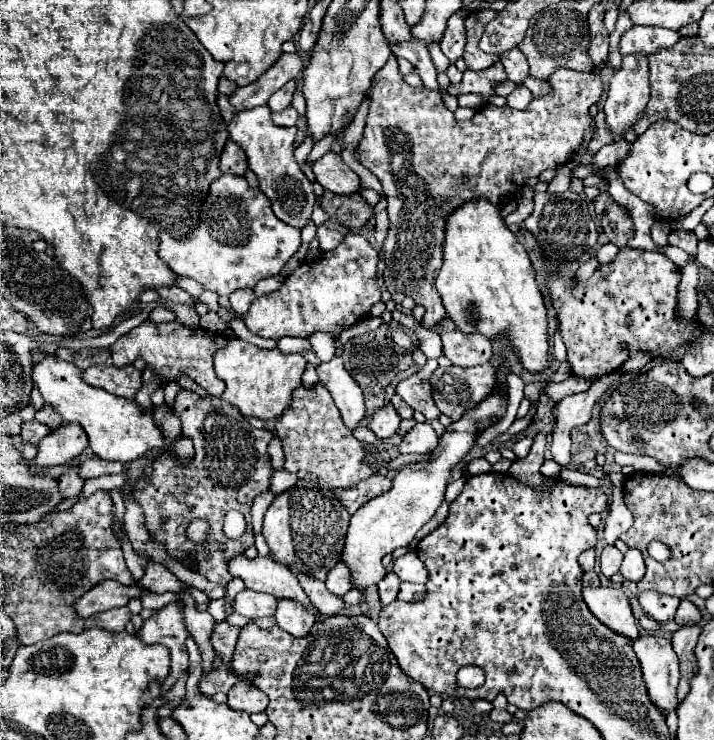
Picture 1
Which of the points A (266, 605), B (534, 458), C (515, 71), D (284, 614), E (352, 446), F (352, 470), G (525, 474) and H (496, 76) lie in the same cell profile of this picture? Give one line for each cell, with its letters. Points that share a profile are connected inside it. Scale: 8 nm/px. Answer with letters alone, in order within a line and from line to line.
A
B G
C
D
E F
H

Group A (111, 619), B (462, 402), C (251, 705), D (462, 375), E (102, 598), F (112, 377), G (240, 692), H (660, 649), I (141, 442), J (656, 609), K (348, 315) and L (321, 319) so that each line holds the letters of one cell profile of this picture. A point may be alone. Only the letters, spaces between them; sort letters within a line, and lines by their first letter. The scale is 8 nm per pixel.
A
B D
C G
E
F
H
I
J
K L

